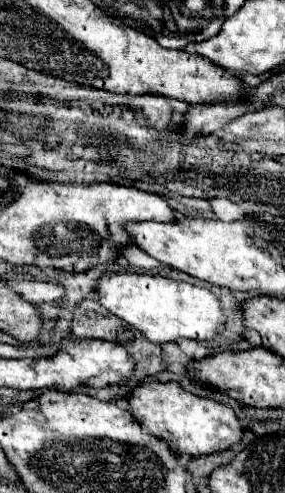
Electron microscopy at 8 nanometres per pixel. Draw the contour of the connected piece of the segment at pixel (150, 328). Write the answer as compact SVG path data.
M103 274L97 284L97 302L113 316L137 328L151 342L175 342L177 338L209 340L223 324L219 300L205 288L175 282L151 274Z

